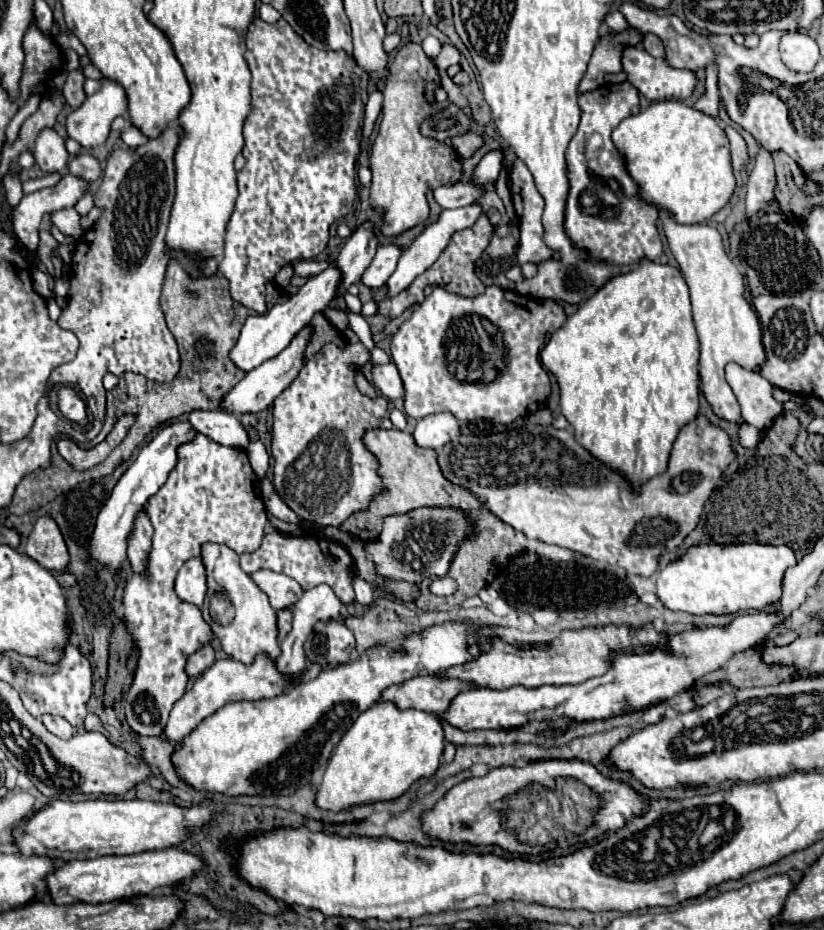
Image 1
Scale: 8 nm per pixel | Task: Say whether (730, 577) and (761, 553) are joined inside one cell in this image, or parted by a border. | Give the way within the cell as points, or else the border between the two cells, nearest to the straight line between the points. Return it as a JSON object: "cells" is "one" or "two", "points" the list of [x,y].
{"cells":"one","points":[[748,580]]}

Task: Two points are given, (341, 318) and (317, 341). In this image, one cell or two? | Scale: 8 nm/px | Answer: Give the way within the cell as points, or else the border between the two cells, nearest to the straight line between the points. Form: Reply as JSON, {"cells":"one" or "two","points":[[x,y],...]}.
{"cells":"two","points":[[323,313],[326,316],[327,320],[329,320],[329,322],[331,322],[331,324],[333,324],[333,326],[337,328],[339,332],[342,333]]}

